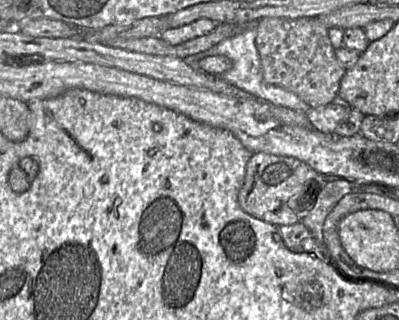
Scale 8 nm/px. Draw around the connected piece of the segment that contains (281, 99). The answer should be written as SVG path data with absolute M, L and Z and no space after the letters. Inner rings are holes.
M257 23L246 25L245 28L237 34L220 41L208 50L184 58L183 60L186 60L189 64L196 67L198 61L204 57L213 55L226 56L232 60L233 65L228 71L216 76L219 76L224 81L240 89L243 89L254 96L265 99L275 105L282 105L297 111L307 112L310 107L298 95L285 88L267 83L264 80L261 60L256 47L256 35Z

